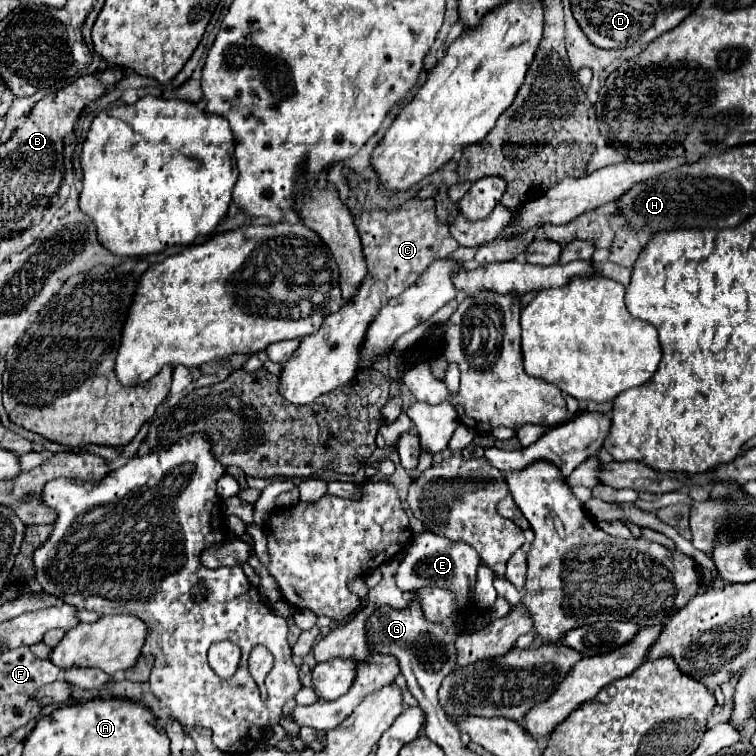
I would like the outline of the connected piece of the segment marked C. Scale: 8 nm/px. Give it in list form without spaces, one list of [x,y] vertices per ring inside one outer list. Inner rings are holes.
[[[413,198],[395,210],[363,210],[357,222],[357,232],[363,244],[367,276],[355,296],[347,300],[337,314],[325,316],[325,324],[321,324],[313,336],[301,338],[297,352],[283,364],[279,392],[285,400],[293,404],[309,404],[323,392],[347,384],[359,372],[357,360],[361,360],[361,340],[365,340],[365,328],[373,322],[377,310],[409,288],[433,260],[447,258],[459,248],[457,240],[449,234],[449,226],[437,220],[435,206],[433,198]]]

